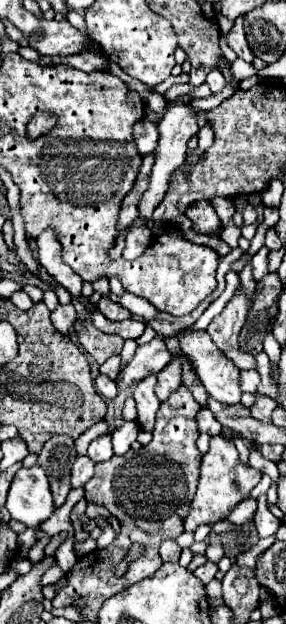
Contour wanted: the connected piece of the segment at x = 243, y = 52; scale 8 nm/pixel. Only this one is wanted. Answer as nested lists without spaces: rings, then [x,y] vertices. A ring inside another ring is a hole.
[[[236,17],[234,27],[232,27],[232,31],[228,33],[228,47],[230,47],[240,59],[252,63],[254,55],[252,55],[252,51],[250,51],[250,47],[248,47],[246,35],[244,35],[244,17]]]

